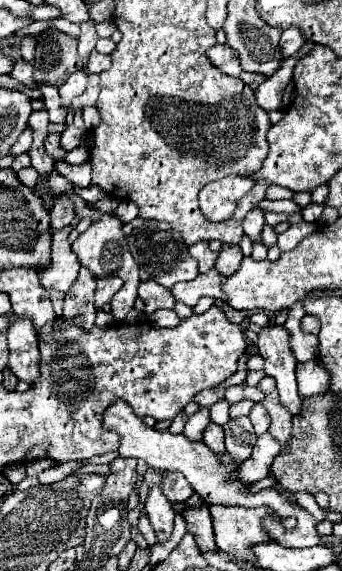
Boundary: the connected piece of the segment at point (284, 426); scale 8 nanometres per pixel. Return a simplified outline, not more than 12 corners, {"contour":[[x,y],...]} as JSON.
{"contour":[[265,376],[257,384],[265,392],[261,402],[271,416],[269,434],[289,444],[293,416],[277,400],[275,380]]}

